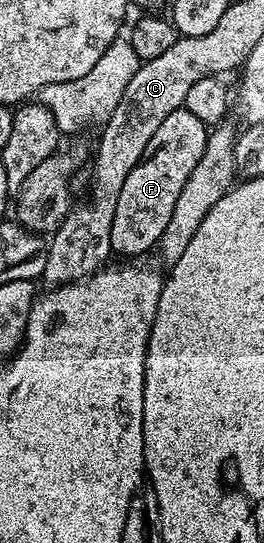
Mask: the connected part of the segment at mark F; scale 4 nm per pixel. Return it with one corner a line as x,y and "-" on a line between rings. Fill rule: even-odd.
184,106
172,110
172,114
160,122
140,162
136,162
128,178
124,178
116,214
112,214
110,250
115,257
142,258
153,244
155,247
161,241
164,226
168,226
168,218
172,218
172,209
176,207
176,198
180,198
188,174
192,174
196,162
200,162
200,154
204,154
207,135
208,125

